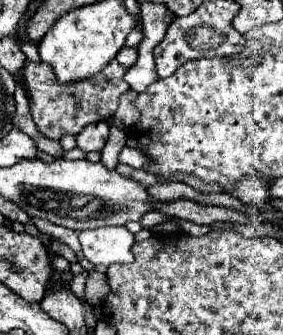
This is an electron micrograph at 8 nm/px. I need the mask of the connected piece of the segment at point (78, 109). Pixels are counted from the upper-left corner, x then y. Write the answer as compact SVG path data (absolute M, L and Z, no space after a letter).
M115 58L101 70L101 74L95 74L93 78L85 78L81 82L69 82L69 84L59 84L53 69L47 62L25 62L23 68L23 84L27 90L29 98L29 108L33 122L37 124L37 130L51 140L61 140L65 134L77 136L85 126L109 120L117 106L119 106L119 96L131 86L123 80L127 68L123 68Z

